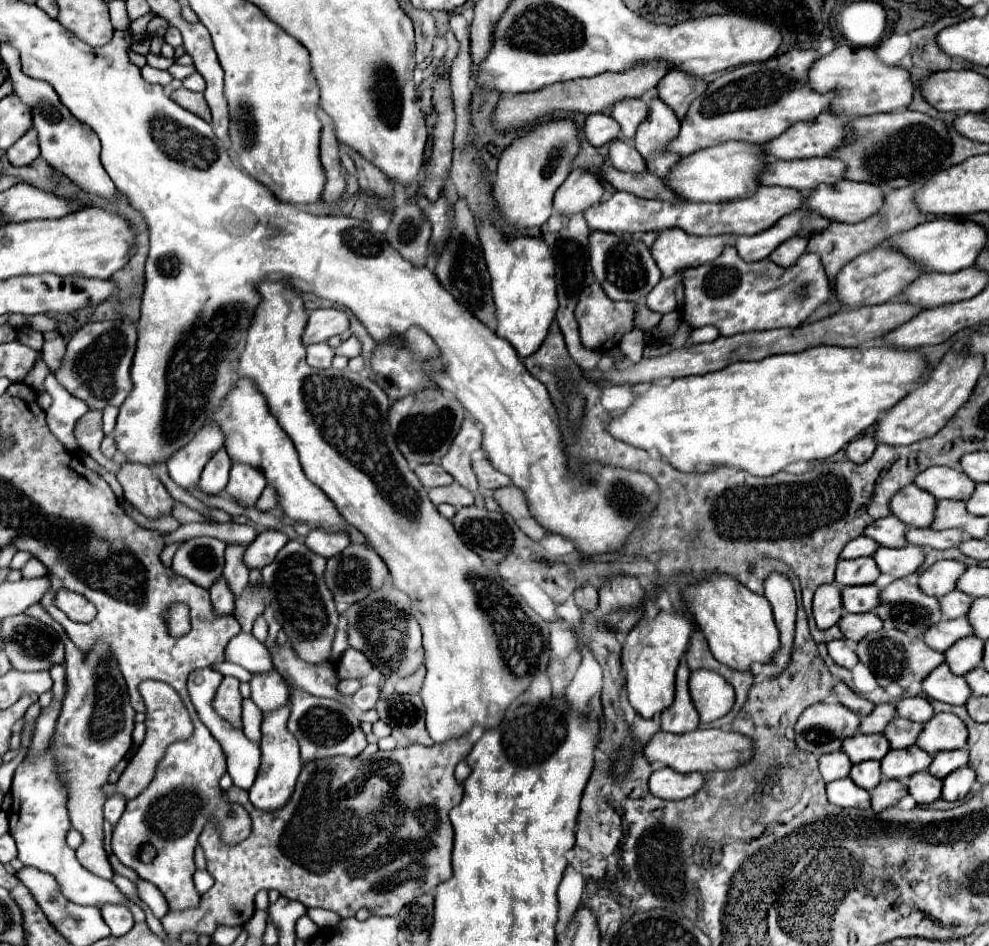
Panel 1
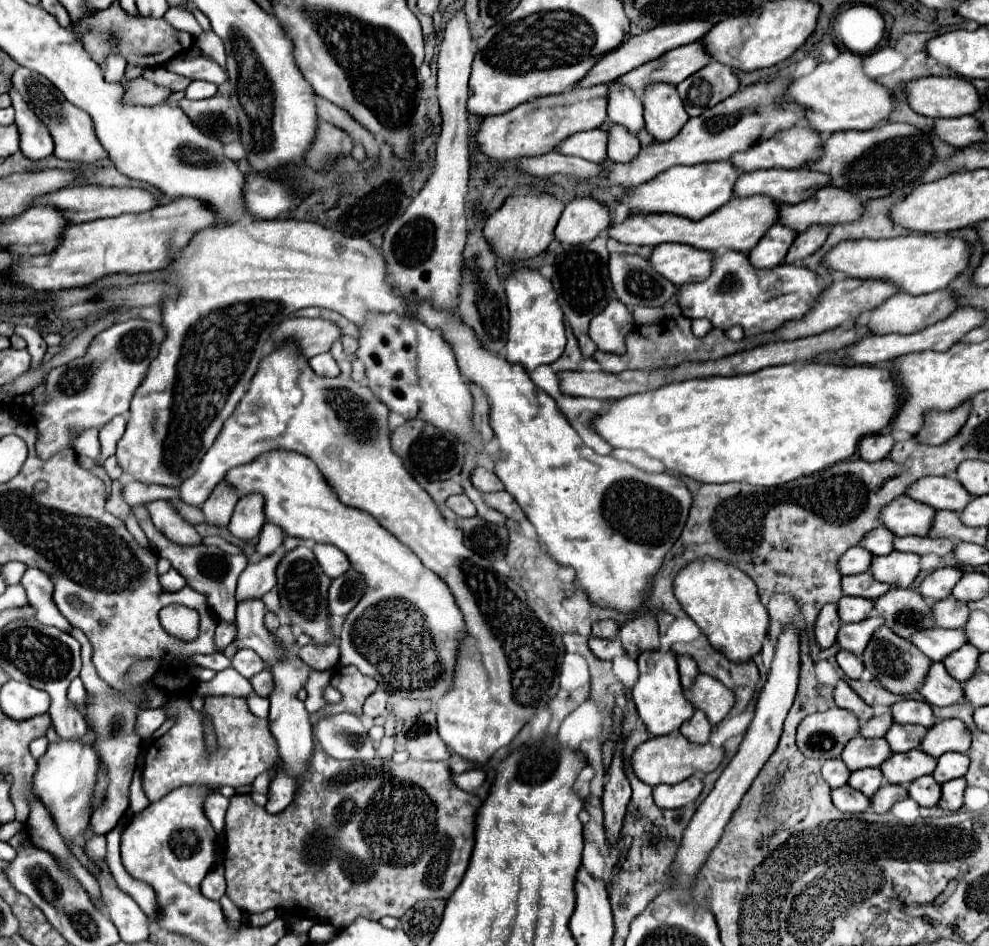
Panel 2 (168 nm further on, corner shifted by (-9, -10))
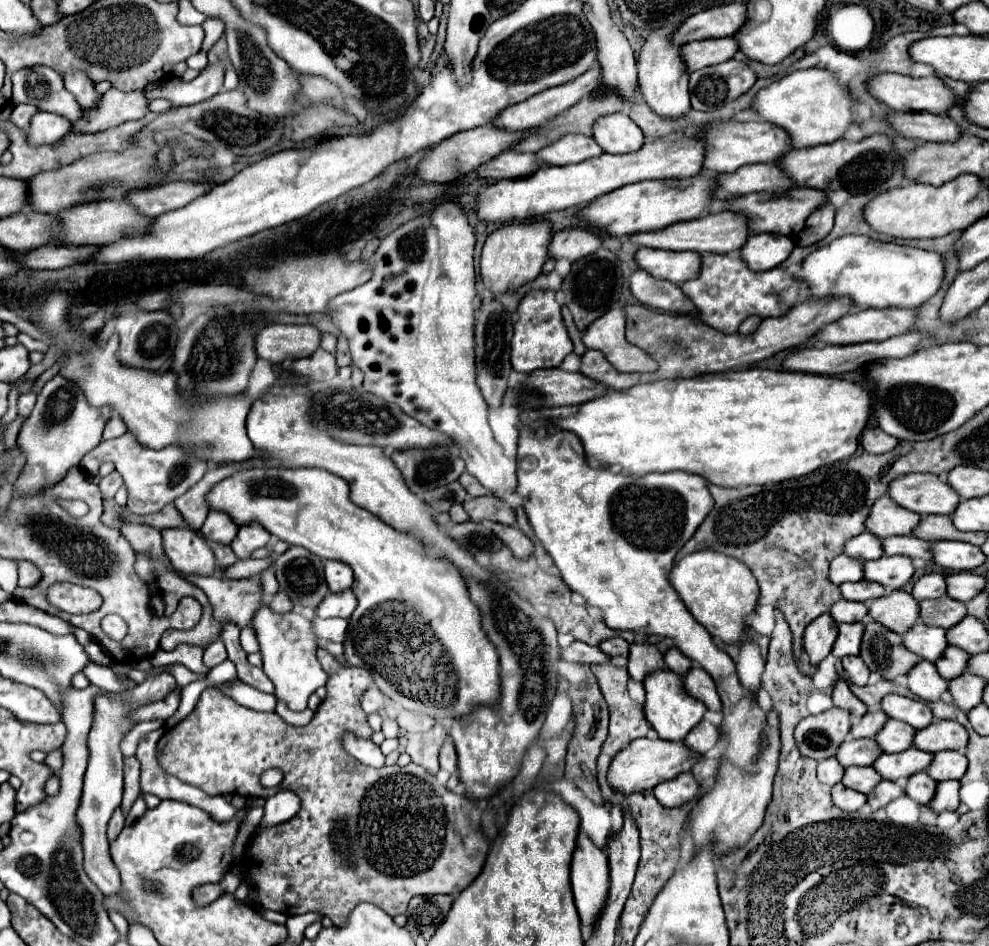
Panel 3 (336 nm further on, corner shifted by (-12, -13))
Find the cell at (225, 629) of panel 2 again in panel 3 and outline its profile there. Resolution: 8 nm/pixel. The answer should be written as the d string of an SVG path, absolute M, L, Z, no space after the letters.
M217 640L217 642L209 644L209 646L207 646L207 650L205 650L205 654L203 654L203 664L211 670L211 668L215 668L217 664L221 664L223 660L227 660L225 644L223 644L221 640Z

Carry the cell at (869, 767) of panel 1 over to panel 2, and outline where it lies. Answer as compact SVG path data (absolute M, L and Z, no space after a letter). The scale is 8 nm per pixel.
M860 769L850 775L848 785L864 793L866 797L872 797L872 793L876 793L884 785L884 775L880 769Z

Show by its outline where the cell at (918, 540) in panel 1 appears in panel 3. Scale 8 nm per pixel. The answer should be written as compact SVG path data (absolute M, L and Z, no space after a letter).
M911 534L885 538L881 544L883 544L885 556L909 556L913 560L919 558L919 560L925 560L925 562L931 560L929 544L925 540L919 540L919 538L911 536Z

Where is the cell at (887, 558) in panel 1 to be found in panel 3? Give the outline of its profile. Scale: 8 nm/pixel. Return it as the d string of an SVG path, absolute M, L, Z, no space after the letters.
M881 556L877 560L863 564L865 580L875 580L877 584L891 586L899 590L913 576L915 566L907 556Z

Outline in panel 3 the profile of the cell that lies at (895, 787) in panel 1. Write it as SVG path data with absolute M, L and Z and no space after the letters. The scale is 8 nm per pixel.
M881 780L881 782L873 788L873 792L867 794L867 802L869 802L869 806L871 806L873 810L879 810L879 808L887 806L891 800L895 800L895 798L899 798L899 796L903 796L903 794L905 794L905 790L901 788L901 784L891 782L891 780Z

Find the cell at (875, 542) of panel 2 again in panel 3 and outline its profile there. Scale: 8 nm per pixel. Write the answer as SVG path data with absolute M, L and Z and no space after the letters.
M863 532L859 536L853 536L851 540L845 542L843 546L843 554L859 560L859 562L867 562L867 560L877 560L883 556L881 550L881 542L879 538L871 536L869 532Z

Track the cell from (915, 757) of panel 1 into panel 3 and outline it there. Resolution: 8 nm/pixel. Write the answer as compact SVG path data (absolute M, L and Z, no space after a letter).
M915 746L897 752L897 754L881 754L875 762L873 768L881 774L885 780L899 780L899 778L909 778L915 772L927 770L927 764L931 764L931 754L923 752Z

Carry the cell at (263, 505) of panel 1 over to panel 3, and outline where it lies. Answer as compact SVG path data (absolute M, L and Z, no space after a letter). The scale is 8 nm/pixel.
M241 560L237 562L237 566L229 566L225 572L223 572L223 578L229 578L229 580L239 580L239 578L251 578L251 576L257 576L261 574L263 570L267 570L271 566L269 560Z

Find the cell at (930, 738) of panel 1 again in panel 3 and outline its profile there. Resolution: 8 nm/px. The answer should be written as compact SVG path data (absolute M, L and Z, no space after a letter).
M953 720L931 722L927 728L915 732L913 746L931 754L939 750L959 750L967 746L967 730Z

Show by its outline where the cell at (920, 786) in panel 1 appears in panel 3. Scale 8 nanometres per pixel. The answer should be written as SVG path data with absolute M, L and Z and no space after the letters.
M917 772L915 776L909 776L909 782L905 786L905 794L913 800L917 800L919 804L929 804L931 798L935 796L935 786L937 782L933 782L925 772Z

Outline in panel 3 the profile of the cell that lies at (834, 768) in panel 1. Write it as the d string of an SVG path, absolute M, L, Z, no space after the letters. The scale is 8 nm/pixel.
M827 758L817 764L819 782L825 782L829 786L835 786L837 782L841 782L843 774L845 774L845 768L837 762L837 758Z

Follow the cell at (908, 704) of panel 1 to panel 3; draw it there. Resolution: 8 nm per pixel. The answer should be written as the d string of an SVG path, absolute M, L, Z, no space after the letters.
M887 694L881 700L881 710L887 716L893 716L895 720L911 724L915 730L927 728L927 724L931 724L931 720L933 720L933 714L925 702L911 700L911 698L899 696L899 694Z

